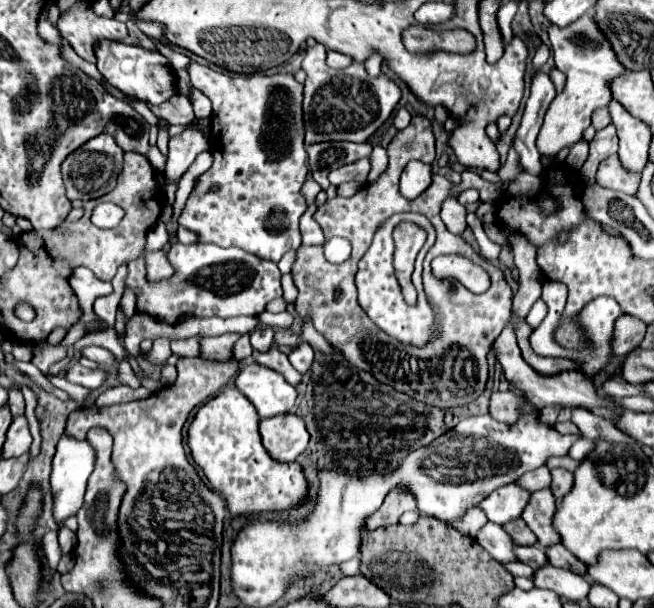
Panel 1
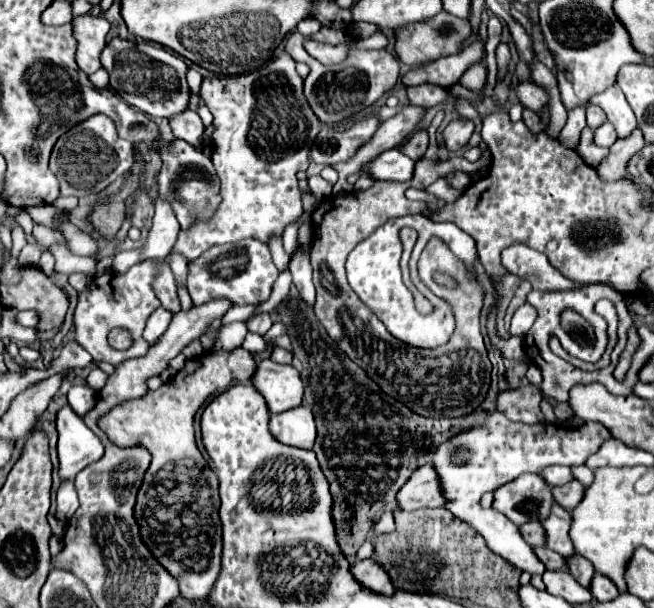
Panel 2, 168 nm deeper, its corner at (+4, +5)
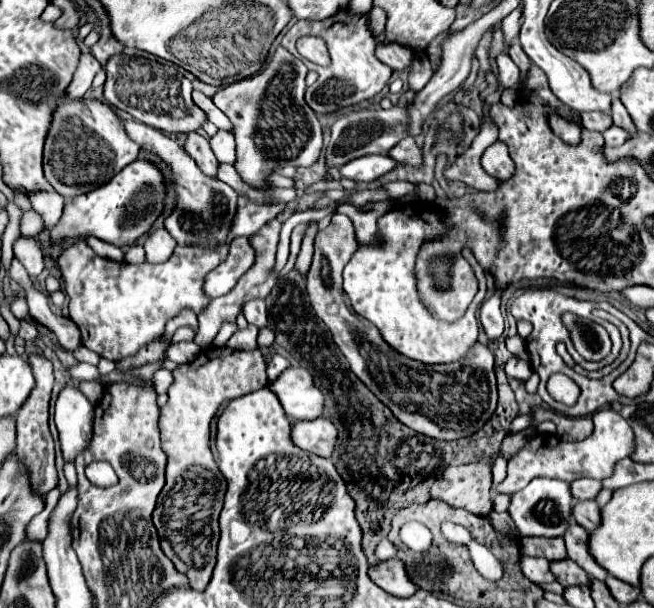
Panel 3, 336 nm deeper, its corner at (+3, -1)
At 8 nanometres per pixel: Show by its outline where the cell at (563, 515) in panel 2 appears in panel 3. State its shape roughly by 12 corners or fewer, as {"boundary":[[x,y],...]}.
{"boundary":[[571,523],[563,539],[567,557],[603,581],[607,573],[587,551],[587,531]]}

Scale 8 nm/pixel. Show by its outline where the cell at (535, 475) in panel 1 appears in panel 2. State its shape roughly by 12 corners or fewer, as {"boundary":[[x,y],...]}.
{"boundary":[[570,467],[542,471],[548,485],[564,485],[574,479]]}

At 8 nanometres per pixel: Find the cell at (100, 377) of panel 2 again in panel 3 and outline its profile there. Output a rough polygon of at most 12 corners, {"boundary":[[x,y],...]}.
{"boundary":[[79,363],[69,369],[75,381],[97,381],[95,365]]}

